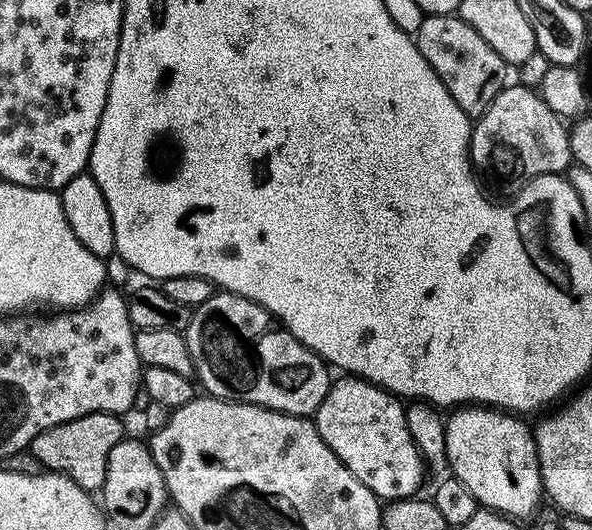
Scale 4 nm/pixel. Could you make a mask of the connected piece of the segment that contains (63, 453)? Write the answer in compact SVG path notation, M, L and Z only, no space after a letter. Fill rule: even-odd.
M94 412L66 420L46 432L42 432L30 444L30 451L41 462L45 471L64 474L89 492L98 492L106 480L106 464L114 444L124 441L126 431L119 417L106 412Z

